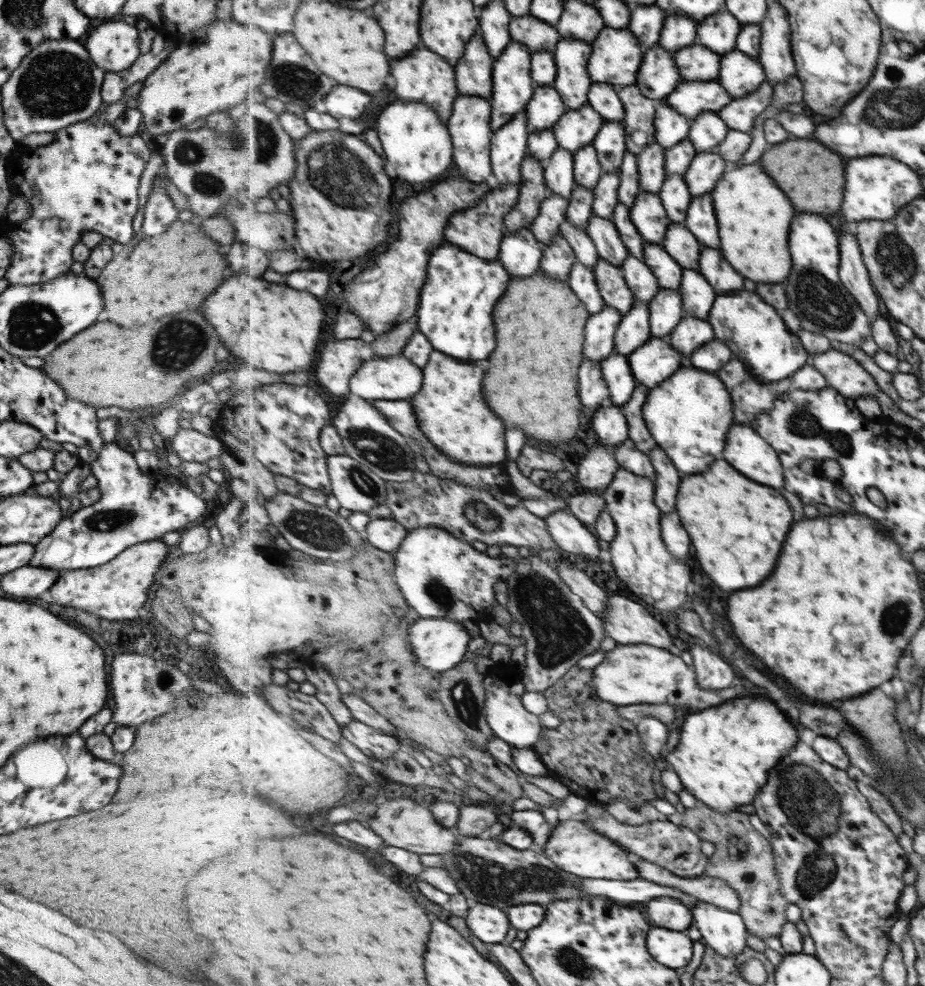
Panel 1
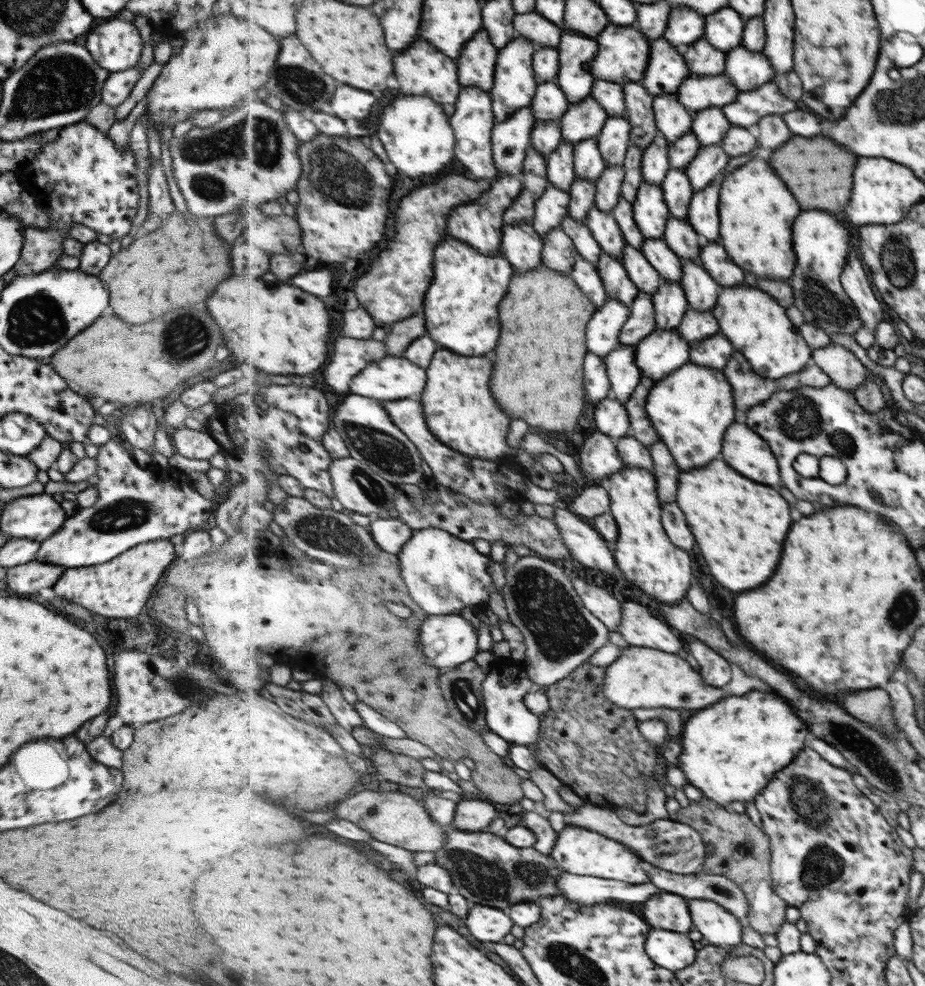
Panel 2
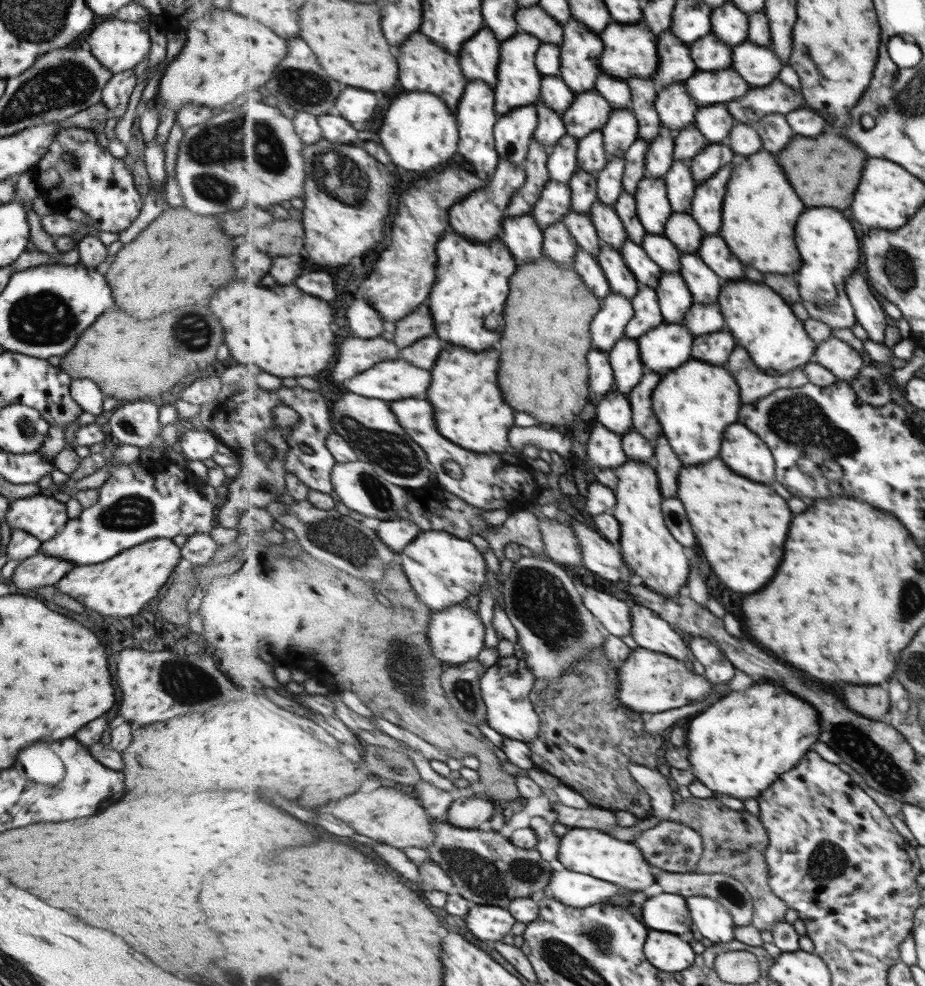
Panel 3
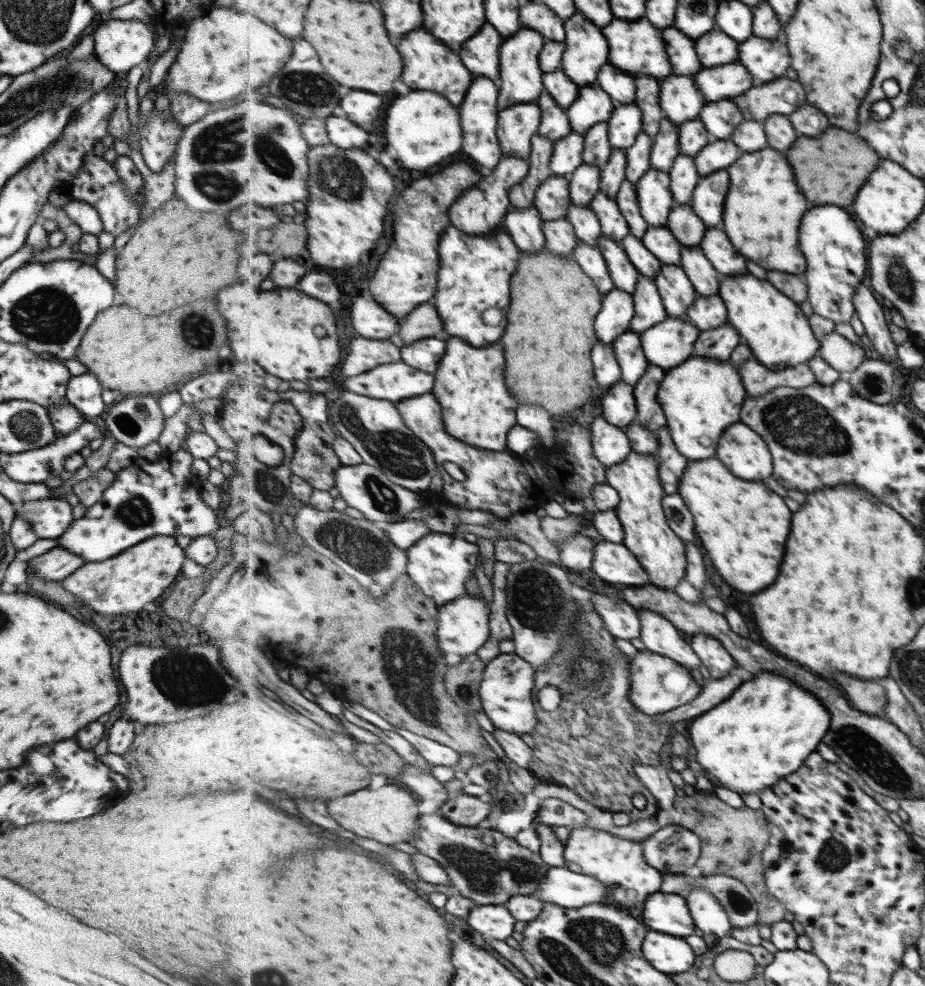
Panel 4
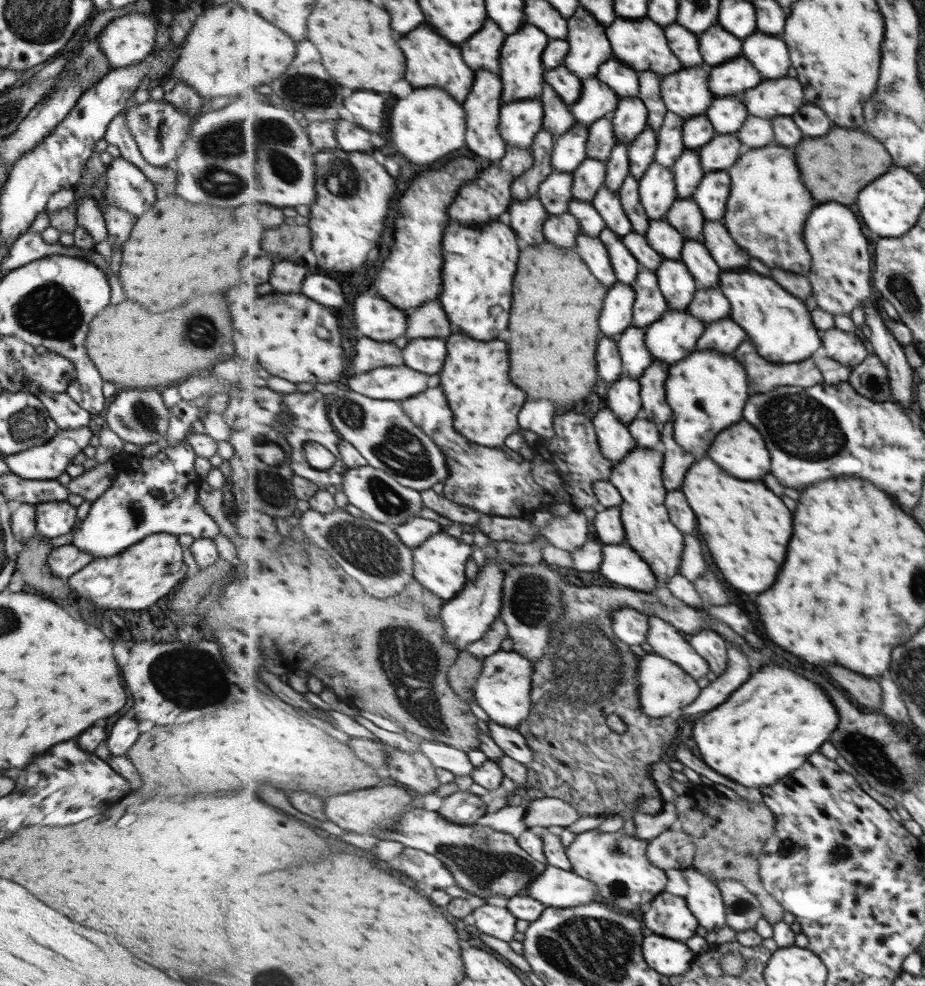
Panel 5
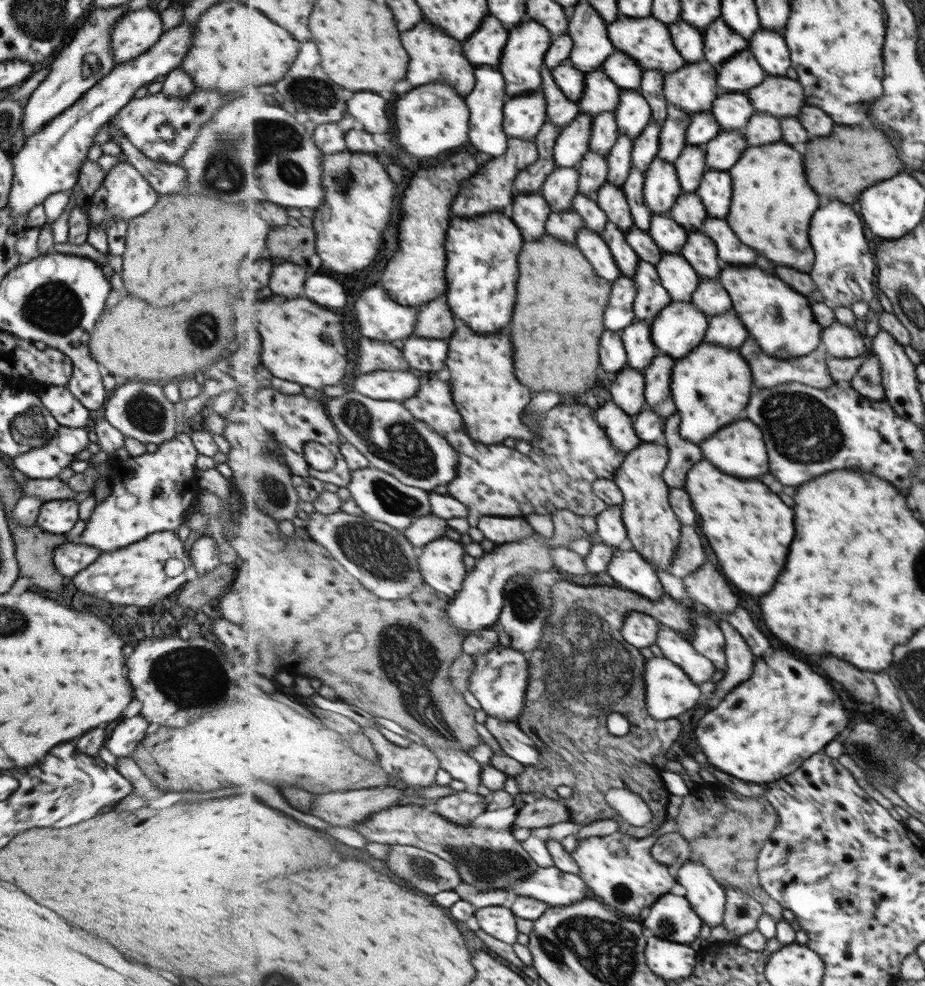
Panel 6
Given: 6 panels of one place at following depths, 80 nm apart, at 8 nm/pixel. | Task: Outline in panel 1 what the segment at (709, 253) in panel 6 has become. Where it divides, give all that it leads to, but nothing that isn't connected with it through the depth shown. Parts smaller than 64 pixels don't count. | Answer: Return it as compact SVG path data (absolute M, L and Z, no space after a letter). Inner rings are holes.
M684 269L679 290L686 315L708 320L718 294L707 277L700 270Z

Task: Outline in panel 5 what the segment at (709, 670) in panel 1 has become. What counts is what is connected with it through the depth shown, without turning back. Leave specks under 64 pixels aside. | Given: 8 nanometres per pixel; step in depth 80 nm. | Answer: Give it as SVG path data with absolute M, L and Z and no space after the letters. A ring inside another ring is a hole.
M705 629L692 634L691 643L693 648L708 661L709 668L720 677L729 668L728 645L729 642L721 633L715 630Z

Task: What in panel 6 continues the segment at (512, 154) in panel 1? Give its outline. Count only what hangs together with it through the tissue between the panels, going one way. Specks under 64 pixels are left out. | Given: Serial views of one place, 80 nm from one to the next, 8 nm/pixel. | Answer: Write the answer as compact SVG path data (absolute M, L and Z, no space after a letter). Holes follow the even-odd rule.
M544 90L508 98L504 106L504 127L509 138L535 141L548 120Z

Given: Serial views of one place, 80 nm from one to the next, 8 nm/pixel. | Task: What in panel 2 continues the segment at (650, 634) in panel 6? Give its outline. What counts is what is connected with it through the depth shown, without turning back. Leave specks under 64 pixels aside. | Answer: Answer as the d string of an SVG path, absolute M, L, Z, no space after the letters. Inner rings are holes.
M579 577L572 578L572 583L586 607L597 615L611 632L618 632L622 624L622 602L606 588L593 586Z

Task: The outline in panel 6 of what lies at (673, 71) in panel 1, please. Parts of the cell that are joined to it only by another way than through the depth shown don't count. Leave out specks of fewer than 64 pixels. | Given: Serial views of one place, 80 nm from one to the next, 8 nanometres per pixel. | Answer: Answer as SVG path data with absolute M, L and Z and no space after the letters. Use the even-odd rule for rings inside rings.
M681 18L670 25L673 40L677 40L677 48L681 48L681 54L686 62L696 63L706 59L705 35L703 29L697 25L689 24L689 21Z

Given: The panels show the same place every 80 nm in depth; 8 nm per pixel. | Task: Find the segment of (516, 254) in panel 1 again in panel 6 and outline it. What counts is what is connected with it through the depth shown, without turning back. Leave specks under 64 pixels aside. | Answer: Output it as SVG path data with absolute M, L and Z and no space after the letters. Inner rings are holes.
M539 192L515 197L512 220L529 240L537 240L547 233L546 225L552 214L551 205Z

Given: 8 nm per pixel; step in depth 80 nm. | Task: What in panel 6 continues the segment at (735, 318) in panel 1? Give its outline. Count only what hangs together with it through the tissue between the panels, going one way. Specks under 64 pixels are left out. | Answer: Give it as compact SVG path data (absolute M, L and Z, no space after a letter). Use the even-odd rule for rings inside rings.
M754 264L728 265L723 267L719 279L729 292L741 322L766 353L789 360L822 347L824 328L817 322L809 300L776 273L770 274Z

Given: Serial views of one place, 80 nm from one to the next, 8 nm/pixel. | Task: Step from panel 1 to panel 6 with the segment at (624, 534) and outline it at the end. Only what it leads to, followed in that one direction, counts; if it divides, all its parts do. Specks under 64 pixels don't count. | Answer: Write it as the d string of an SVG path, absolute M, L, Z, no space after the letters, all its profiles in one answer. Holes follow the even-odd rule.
M642 442L626 455L614 481L624 494L622 513L630 538L629 546L639 551L655 568L668 572L681 540L681 522L673 512L664 470L669 464L669 447L656 442Z

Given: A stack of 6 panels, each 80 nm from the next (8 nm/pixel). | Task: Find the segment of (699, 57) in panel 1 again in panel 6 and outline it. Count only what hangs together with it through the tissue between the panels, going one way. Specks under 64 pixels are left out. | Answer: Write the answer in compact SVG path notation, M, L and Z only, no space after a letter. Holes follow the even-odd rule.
M719 17L703 31L706 59L718 67L747 49L750 44L747 38L735 32L723 17Z

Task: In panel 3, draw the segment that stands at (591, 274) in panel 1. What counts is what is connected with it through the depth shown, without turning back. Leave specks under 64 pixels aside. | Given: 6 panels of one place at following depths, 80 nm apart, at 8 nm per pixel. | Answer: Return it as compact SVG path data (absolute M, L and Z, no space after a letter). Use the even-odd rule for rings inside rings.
M580 248L579 252L577 252L576 264L574 266L583 277L585 284L600 300L603 300L613 292L604 268L593 254L589 254L589 252L585 252L583 248Z

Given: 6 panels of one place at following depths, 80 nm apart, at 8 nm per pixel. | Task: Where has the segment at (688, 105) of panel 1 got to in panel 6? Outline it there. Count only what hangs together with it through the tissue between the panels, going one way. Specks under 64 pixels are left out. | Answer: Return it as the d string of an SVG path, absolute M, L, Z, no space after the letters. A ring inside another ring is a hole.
M749 48L725 61L719 68L718 83L722 93L747 92L759 86L768 75Z

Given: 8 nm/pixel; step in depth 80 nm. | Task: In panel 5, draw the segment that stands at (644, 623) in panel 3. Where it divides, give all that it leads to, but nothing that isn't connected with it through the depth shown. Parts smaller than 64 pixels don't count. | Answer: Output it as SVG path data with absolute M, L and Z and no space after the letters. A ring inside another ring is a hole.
M650 616L648 644L668 660L679 664L693 679L707 676L711 668L691 641L685 640L681 630L659 616Z

